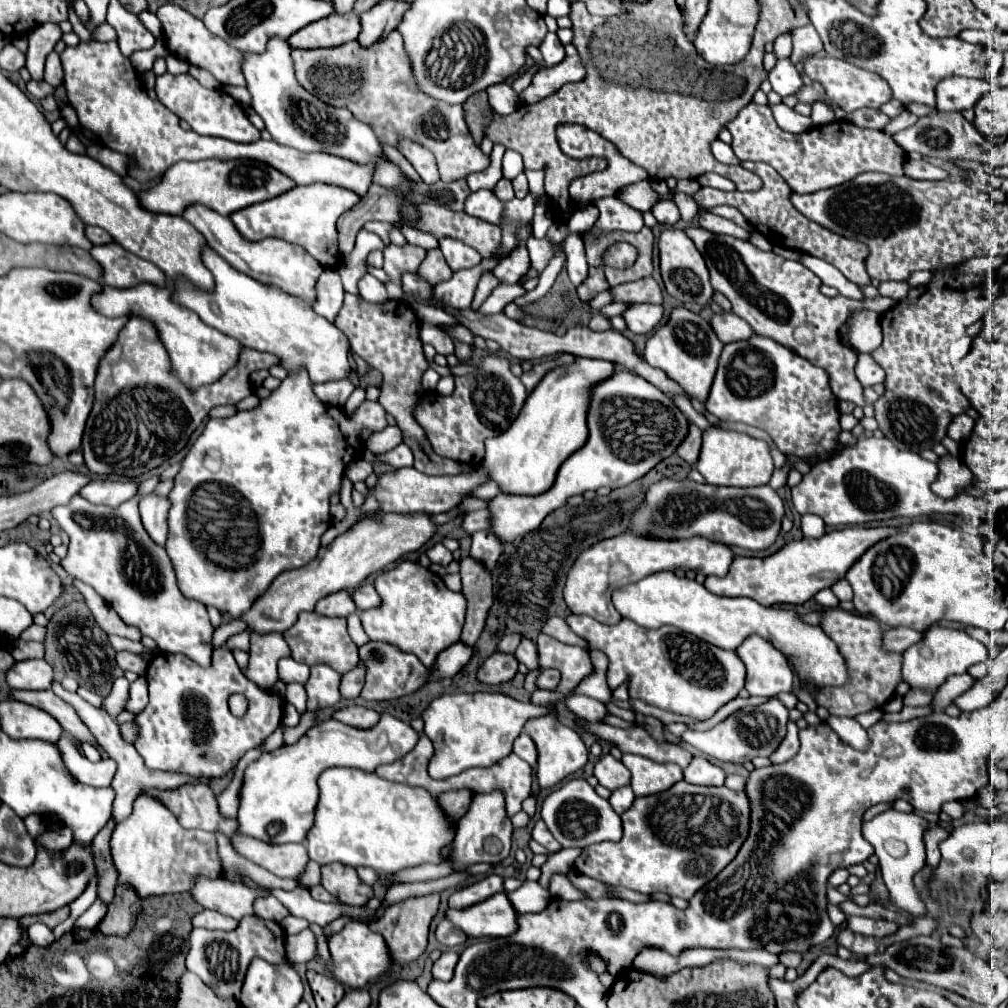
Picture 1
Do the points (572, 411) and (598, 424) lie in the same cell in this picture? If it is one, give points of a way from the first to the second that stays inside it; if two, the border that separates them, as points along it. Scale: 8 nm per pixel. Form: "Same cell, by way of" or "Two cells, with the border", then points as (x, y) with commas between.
Two cells, with the border (549, 489), (555, 484), (555, 479), (561, 465), (587, 442), (587, 411), (589, 408), (590, 388), (594, 384), (600, 383), (614, 375), (616, 369)

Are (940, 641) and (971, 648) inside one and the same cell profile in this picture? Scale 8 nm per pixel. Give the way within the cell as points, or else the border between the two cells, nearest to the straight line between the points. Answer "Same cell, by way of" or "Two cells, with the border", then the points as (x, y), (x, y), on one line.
Same cell, by way of (955, 640)

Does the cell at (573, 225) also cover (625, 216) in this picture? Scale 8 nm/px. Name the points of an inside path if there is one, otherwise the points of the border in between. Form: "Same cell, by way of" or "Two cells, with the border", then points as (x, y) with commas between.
Two cells, with the border (592, 204), (595, 206), (597, 210), (599, 210), (600, 213), (597, 225), (594, 229)

